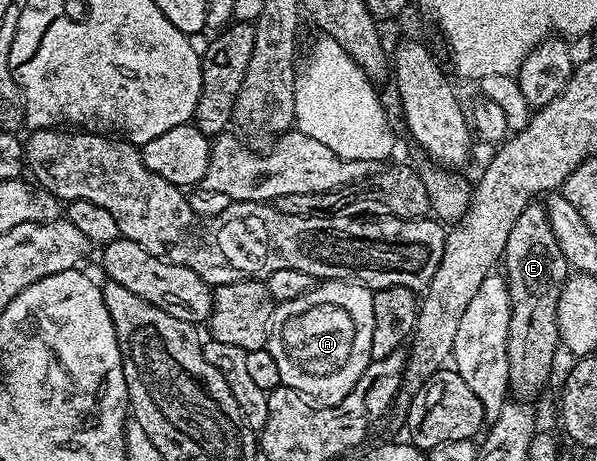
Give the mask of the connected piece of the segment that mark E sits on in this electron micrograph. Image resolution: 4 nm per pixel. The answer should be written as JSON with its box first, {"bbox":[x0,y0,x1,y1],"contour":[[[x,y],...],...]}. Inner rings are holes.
{"bbox":[503,201,570,401],"contour":[[[532,201],[526,209],[522,209],[522,217],[514,221],[514,229],[510,229],[510,237],[506,237],[503,267],[512,306],[508,341],[508,390],[517,400],[532,401],[547,381],[552,371],[552,362],[556,359],[556,349],[561,346],[558,303],[564,282],[570,274],[566,257],[558,245],[558,237],[554,237],[547,206],[540,204],[539,207],[536,201]]]}

